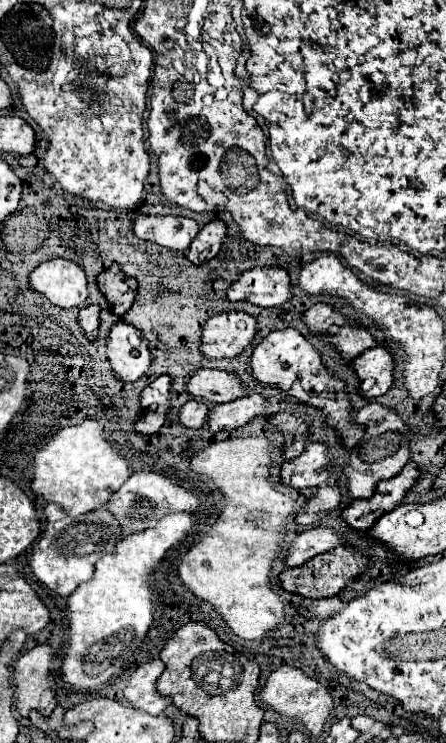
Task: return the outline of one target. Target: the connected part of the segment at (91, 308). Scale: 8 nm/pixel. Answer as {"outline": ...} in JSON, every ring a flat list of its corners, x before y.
{"outline":[[88,305,88,307,82,307,80,313,78,313,78,321,80,321,80,327,84,331,84,335,90,339,92,335,96,335,98,327,100,327,100,319,98,319,98,313,100,309,96,305]]}

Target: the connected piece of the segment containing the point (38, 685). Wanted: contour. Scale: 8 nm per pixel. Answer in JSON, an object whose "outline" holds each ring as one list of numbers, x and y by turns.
{"outline":[[38,645,26,651,14,663,12,685,16,689,14,703,22,717,28,717,32,709,40,711,44,717,52,713,56,707,54,691,48,685,50,679,50,663,52,663,52,649,50,645]]}

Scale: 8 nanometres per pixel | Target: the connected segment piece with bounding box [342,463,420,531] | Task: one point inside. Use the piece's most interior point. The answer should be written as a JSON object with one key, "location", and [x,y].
{"location":[361,513]}

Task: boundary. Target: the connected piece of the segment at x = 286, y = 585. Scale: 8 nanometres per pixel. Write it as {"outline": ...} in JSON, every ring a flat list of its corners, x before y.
{"outline":[[334,547,322,555,306,561,300,567,284,569,278,579,280,579,282,589,288,593,296,593,296,595,302,595,308,599,322,599,322,597,332,597,332,595,340,593,366,567,368,567,368,559,354,547]]}

